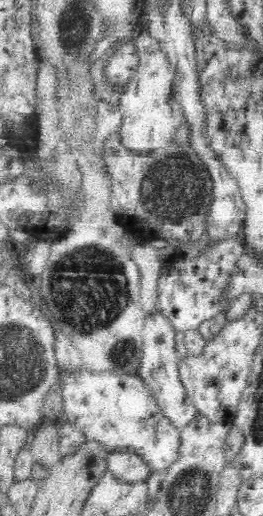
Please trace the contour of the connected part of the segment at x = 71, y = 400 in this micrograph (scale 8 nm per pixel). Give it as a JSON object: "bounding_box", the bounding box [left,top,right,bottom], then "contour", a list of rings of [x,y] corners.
{"bounding_box":[58,371,181,476],"contour":[[[81,371],[77,375],[67,375],[67,385],[65,385],[67,403],[58,409],[63,421],[79,428],[87,440],[100,441],[100,445],[107,449],[109,454],[117,450],[131,448],[146,463],[150,473],[155,476],[166,471],[171,463],[175,463],[181,446],[180,430],[163,414],[157,400],[151,393],[151,388],[147,386],[139,374],[131,376],[130,374],[109,373],[107,374],[107,387],[105,387],[105,381],[101,381],[101,379],[91,381],[89,377],[91,375],[88,374],[88,371]]]}

